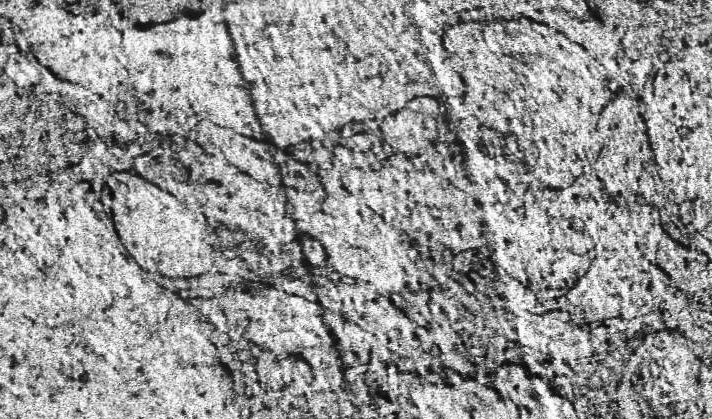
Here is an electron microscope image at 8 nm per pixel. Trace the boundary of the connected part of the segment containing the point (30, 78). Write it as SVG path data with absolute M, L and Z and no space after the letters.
M14 52L14 54L8 56L8 64L6 64L4 72L20 88L32 88L40 80L38 70L22 54L18 54L18 52Z

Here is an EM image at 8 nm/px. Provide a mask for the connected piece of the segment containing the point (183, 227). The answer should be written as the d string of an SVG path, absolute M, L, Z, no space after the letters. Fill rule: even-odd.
M116 172L112 176L112 210L116 230L134 260L166 278L190 278L214 272L214 252L208 240L206 222L200 220L182 200L136 172Z

